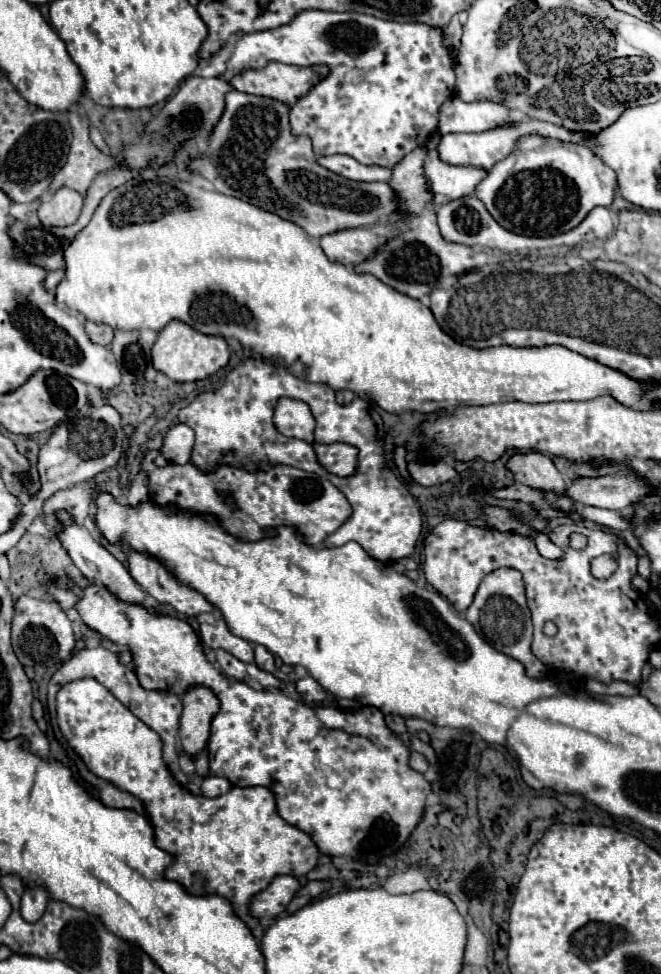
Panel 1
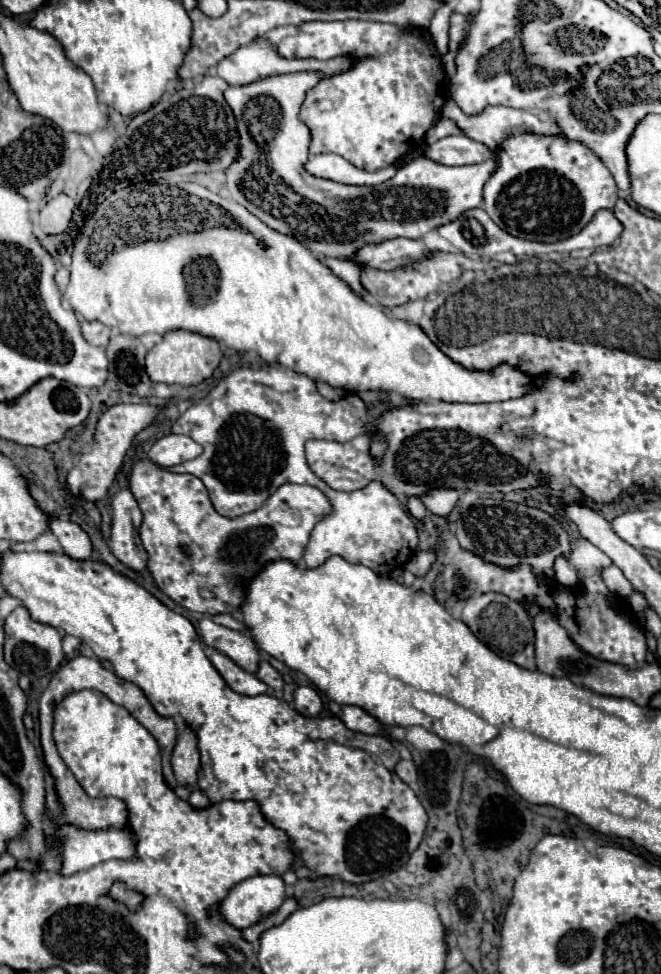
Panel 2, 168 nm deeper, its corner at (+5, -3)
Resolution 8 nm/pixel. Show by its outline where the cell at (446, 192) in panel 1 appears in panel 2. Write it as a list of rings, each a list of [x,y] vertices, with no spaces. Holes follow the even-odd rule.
[[[302,71],[274,75],[224,91],[240,135],[240,155],[236,163],[224,171],[226,189],[236,203],[244,205],[268,227],[292,235],[312,253],[338,259],[350,259],[364,243],[380,243],[394,237],[418,239],[430,229],[454,221],[464,211],[482,205],[482,187],[496,169],[494,159],[480,165],[448,167],[420,155],[400,167],[390,181],[376,187],[342,185],[308,175],[304,163],[308,159],[310,131],[298,119],[298,109],[306,91],[322,77],[322,73]]]

